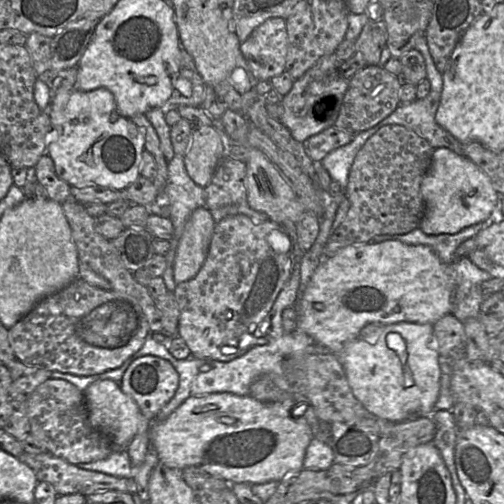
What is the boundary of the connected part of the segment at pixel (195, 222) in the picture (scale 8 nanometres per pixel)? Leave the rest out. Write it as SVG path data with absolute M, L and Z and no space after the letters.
M206 207L196 208L187 220L174 261L176 284L194 278L203 266L216 222Z

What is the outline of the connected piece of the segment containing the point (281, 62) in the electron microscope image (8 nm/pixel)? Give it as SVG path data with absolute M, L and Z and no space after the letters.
M274 17L258 26L240 50L258 81L270 80L286 71L287 44L287 21Z

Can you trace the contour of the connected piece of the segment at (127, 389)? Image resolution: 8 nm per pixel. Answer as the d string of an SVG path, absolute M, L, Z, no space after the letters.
M147 355L136 359L125 372L122 391L130 396L148 420L155 420L157 414L174 397L180 383L180 376L175 367L158 356Z

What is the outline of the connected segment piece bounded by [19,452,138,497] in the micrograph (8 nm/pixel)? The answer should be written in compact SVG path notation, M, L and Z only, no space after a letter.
M24 452L19 460L34 471L39 482L51 484L60 496L81 494L86 497L114 490L135 494L138 491L134 478L119 478L84 470L50 453L34 455Z

